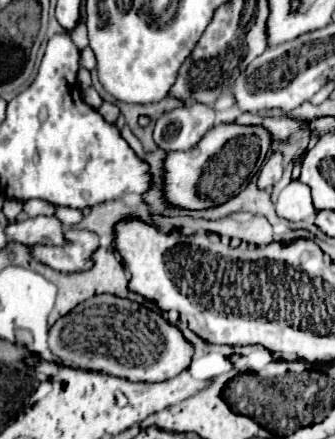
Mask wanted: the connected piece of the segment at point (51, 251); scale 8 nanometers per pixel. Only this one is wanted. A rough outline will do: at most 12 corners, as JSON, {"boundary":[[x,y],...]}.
{"boundary":[[65,228],[65,246],[31,246],[33,256],[59,270],[91,266],[99,236]]}

